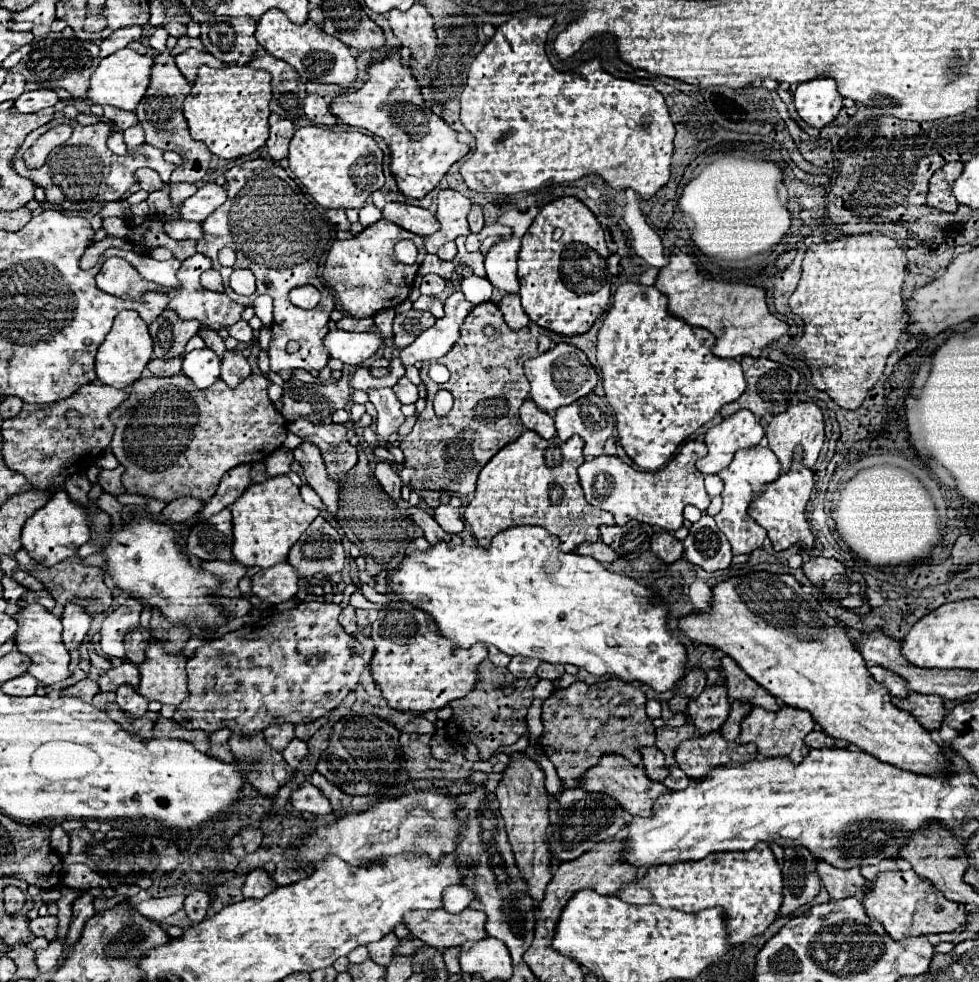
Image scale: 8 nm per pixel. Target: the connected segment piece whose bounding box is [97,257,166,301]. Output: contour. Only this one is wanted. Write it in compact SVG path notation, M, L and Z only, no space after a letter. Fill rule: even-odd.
M111 257L101 265L97 287L109 295L139 301L147 291L164 292L163 287L141 279L141 275L121 257Z

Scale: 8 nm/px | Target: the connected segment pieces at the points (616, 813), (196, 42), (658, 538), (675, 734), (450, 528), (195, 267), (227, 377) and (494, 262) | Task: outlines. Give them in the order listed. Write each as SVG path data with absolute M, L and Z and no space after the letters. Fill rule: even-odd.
M577 787L577 789L565 789L557 801L559 801L557 809L559 821L549 825L549 835L547 835L549 851L557 863L581 857L595 843L613 839L623 827L629 825L629 821L633 821L633 817L607 793L591 793Z
M181 37L181 39L177 39L177 45L171 49L171 55L173 57L177 57L179 53L183 53L185 49L189 49L189 47L195 47L195 49L203 49L203 43L201 43L201 39L191 39L191 37Z
M655 531L651 537L651 551L665 563L673 563L683 555L683 543L677 541L669 531Z
M685 723L679 729L671 729L671 731L657 729L657 743L655 745L665 755L665 767L669 767L669 769L675 767L675 749L679 747L681 741L687 741L691 737L695 737L695 729L689 723Z
M453 497L447 505L441 503L441 505L435 509L435 521L441 525L441 529L443 529L445 533L455 535L455 533L461 533L461 531L463 531L465 523L463 523L461 507L463 507L461 499L459 499L459 497Z
M195 253L193 257L185 259L181 269L179 269L179 277L181 277L181 289L173 289L169 291L169 305L167 309L175 311L181 319L197 319L201 325L201 329L213 329L213 331L221 331L225 327L231 327L233 323L237 323L241 319L241 313L243 313L243 305L231 301L225 293L217 293L217 291L209 291L209 289L203 289L201 283L199 283L199 275L205 271L205 269L211 269L211 259L205 257L205 255L199 255Z
M227 351L225 361L221 365L221 379L227 383L227 387L235 389L249 375L251 375L251 367L247 359L239 351Z
M519 237L501 239L493 245L485 259L487 279L503 293L519 293L519 279L517 279L517 259L519 259Z

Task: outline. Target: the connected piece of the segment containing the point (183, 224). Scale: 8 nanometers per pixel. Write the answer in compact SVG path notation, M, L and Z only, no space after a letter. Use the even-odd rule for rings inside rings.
M177 219L177 221L165 221L163 223L163 231L171 237L171 239L193 239L193 241L199 241L201 239L201 225L199 223L189 223L189 221L183 221L183 219Z

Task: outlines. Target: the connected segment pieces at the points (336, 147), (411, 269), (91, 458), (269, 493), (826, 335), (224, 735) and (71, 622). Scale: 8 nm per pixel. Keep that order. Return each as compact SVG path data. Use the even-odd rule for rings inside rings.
M317 125L299 127L289 143L289 167L303 183L307 193L325 209L361 209L367 197L381 189L385 183L383 175L383 151L377 141L365 133L331 131Z
M381 219L365 227L361 233L353 235L351 239L345 241L337 239L333 243L323 269L323 279L327 281L327 287L337 295L341 307L349 315L357 319L367 319L383 309L393 309L407 299L413 287L413 277L425 255L427 251L423 247L423 237L409 233L395 223L389 223L387 219ZM403 239L413 241L417 247L417 261L413 265L403 265L395 259L393 249Z
M87 383L71 397L57 403L23 403L21 413L13 419L5 419L1 427L5 465L25 475L35 489L49 491L51 495L61 491L71 473L85 471L107 451L115 429L109 415L127 397L129 395L123 389L113 389L103 383Z
M279 475L279 477L271 477L263 483L253 483L233 505L231 505L231 513L233 513L233 559L239 561L241 565L247 567L271 567L277 563L283 563L289 555L289 549L297 543L297 539L301 537L301 533L313 523L313 519L319 515L319 509L307 505L301 495L299 495L299 487L291 483L291 479L287 475Z
M881 233L841 237L831 243L811 245L805 251L801 281L795 293L789 297L791 313L805 321L803 337L793 347L793 355L809 365L813 387L825 391L843 409L861 407L867 391L881 377L887 357L895 351L899 335L907 327L907 317L901 301L905 271L907 259L903 249L899 249L891 237Z
M221 729L219 733L215 733L215 735L211 735L211 755L213 757L217 757L217 759L221 759L221 761L225 761L225 763L231 763L231 761L235 761L233 759L233 753L231 753L231 747L229 747L229 731L227 729Z
M65 605L63 613L63 643L67 645L67 651L75 651L75 645L79 645L91 625L91 619L79 605Z

